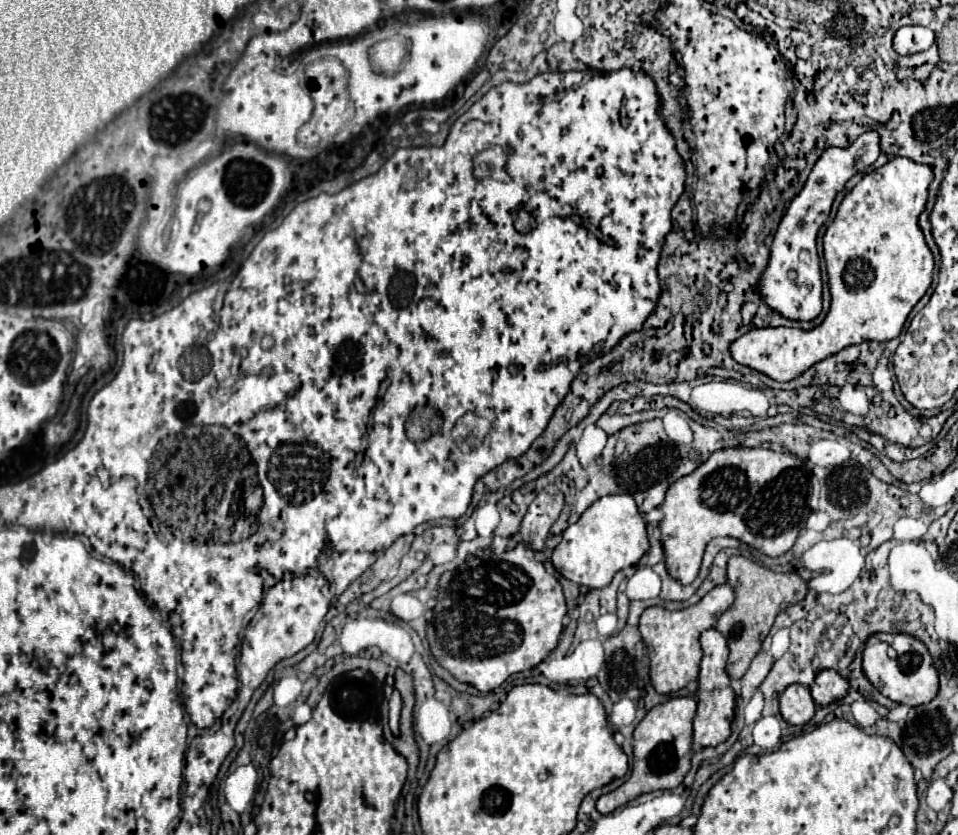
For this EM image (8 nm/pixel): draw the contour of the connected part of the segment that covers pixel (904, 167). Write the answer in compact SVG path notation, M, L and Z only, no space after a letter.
M894 157L886 165L866 173L862 181L844 197L836 219L824 235L824 259L830 277L832 305L826 319L814 329L790 329L790 327L764 327L750 329L736 339L730 347L732 357L748 365L774 381L792 381L800 377L814 363L842 351L848 345L862 341L890 341L900 335L908 313L924 297L932 283L934 255L926 245L924 233L918 225L920 213L926 209L928 187L934 177L930 165L918 165L906 157Z

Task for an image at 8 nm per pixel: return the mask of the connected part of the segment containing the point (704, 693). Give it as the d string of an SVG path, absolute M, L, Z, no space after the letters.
M706 629L700 635L700 643L702 643L704 657L700 665L700 677L698 677L698 711L694 715L694 743L702 747L716 747L730 737L730 723L734 717L736 695L724 671L726 659L728 659L728 643L724 635L716 629Z

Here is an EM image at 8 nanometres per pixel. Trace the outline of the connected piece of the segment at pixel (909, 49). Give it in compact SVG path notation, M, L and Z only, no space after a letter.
M910 25L910 27L900 27L894 35L894 51L898 55L914 55L920 51L926 51L934 45L934 33L928 27L922 25Z

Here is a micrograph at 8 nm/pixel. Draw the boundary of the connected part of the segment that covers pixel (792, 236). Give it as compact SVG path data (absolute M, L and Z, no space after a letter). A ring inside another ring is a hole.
M870 129L858 139L846 147L828 147L822 157L814 163L808 181L804 183L802 191L792 199L788 211L784 213L778 231L774 235L774 243L770 249L770 263L762 275L760 281L760 293L766 305L770 305L774 311L782 313L788 319L798 321L812 321L822 311L822 279L820 279L820 259L816 251L816 235L820 227L828 221L830 207L834 197L844 189L846 181L858 171L856 165L862 165L862 171L866 171L880 155L880 135L876 129ZM864 149L860 163L854 163L856 151ZM794 271L794 279L790 279L790 273Z

